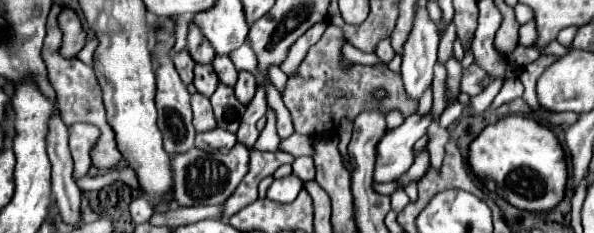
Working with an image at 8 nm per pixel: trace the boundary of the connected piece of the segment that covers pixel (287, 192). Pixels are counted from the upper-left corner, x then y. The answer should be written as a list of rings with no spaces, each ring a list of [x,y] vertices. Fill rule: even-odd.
[[[291,173],[291,175],[275,179],[271,183],[271,187],[267,189],[267,199],[273,199],[279,203],[289,203],[299,195],[301,189],[303,189],[303,181],[295,173]]]

